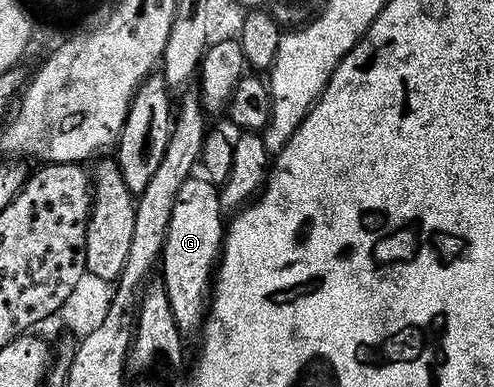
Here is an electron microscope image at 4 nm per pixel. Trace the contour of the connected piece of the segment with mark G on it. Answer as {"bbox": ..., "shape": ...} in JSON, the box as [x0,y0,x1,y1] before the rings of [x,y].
{"bbox":[160,177,224,332],"shape":[[[198,177],[186,178],[176,192],[160,259],[160,281],[166,285],[172,316],[183,332],[197,331],[204,321],[224,237],[224,211],[218,199],[219,187]]]}

